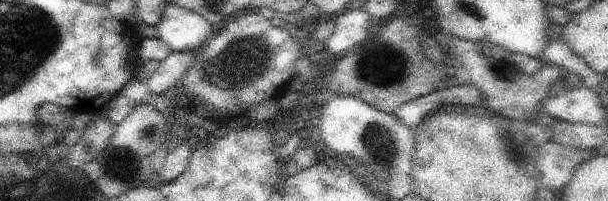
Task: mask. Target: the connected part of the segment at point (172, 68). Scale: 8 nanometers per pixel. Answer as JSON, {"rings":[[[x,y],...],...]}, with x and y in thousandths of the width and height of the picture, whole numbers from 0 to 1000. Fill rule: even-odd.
{"rings":[[[285,249],[285,264],[273,284],[248,373],[242,393],[240,413],[248,473],[276,473],[278,458],[286,453],[291,438],[294,393],[301,393],[308,348],[317,303],[322,299],[326,269],[308,264],[303,254]]]}

